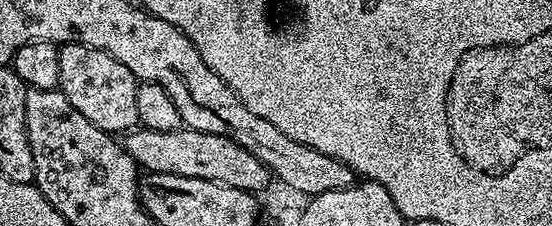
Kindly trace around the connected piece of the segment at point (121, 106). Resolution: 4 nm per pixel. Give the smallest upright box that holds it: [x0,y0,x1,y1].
[58,43,139,133]

